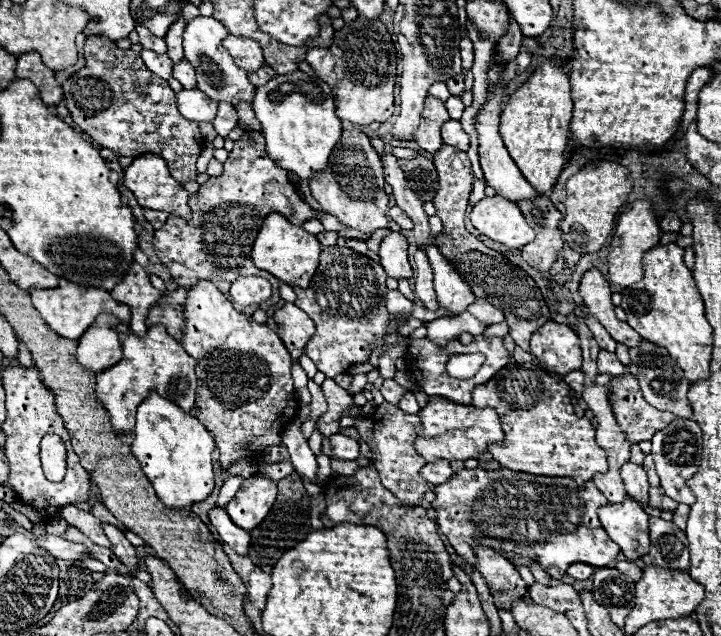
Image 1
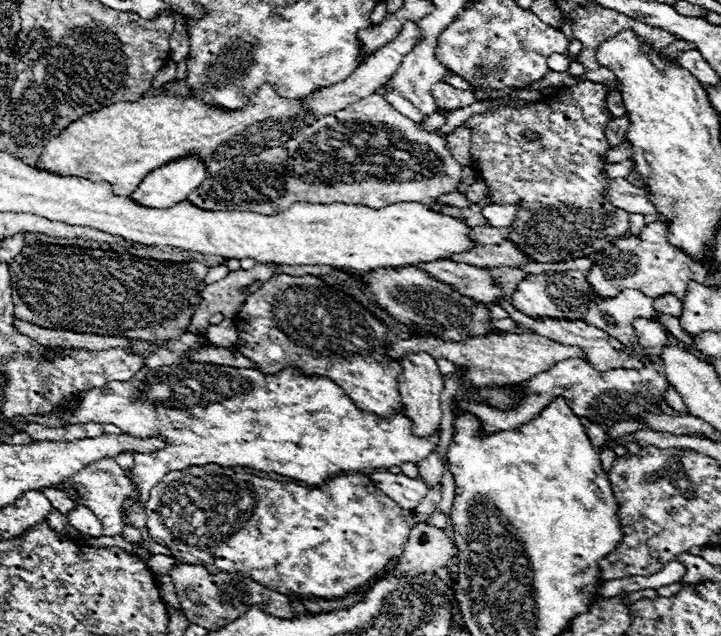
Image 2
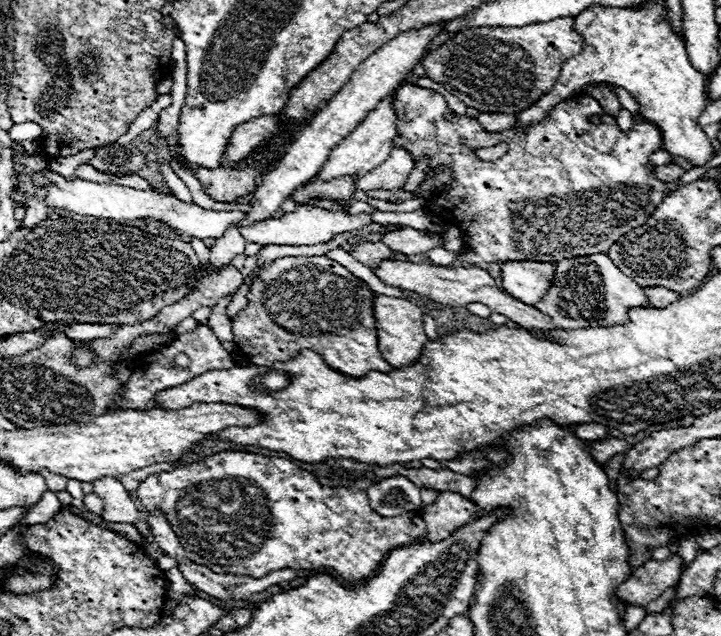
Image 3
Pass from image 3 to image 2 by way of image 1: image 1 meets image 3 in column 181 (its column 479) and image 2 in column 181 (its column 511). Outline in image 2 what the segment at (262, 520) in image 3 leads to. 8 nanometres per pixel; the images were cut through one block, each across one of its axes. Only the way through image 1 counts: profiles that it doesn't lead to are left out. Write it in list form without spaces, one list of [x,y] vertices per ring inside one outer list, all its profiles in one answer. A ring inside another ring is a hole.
[[[214,464],[190,466],[166,474],[166,478],[150,490],[146,514],[146,528],[152,540],[170,550],[174,550],[176,542],[180,552],[188,552],[204,566],[248,574],[262,586],[282,594],[296,592],[314,594],[318,598],[344,596],[382,576],[388,564],[402,556],[414,526],[414,514],[384,496],[374,482],[362,474],[338,476],[318,486],[300,486],[294,482],[258,478],[244,468],[226,470]]]

